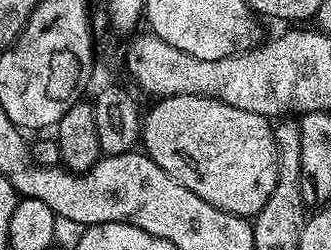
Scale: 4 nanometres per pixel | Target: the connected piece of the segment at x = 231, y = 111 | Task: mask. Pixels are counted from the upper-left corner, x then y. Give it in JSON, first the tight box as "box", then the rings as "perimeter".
{"box":[142,94,276,217],"perimeter":[[[194,94],[166,96],[142,116],[143,151],[198,198],[235,216],[255,217],[276,181],[276,133],[269,117]]]}

